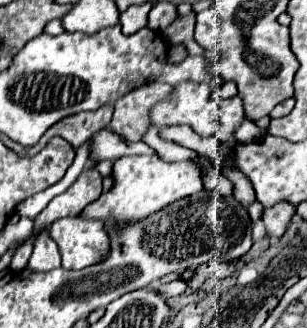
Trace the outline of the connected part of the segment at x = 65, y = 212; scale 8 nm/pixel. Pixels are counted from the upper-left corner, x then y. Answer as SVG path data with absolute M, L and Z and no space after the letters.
M86 168L64 194L58 194L56 198L50 200L42 216L36 218L34 232L38 232L44 224L52 224L58 218L78 216L86 204L94 202L100 196L100 192L102 192L102 176L98 174L98 170L90 172Z

